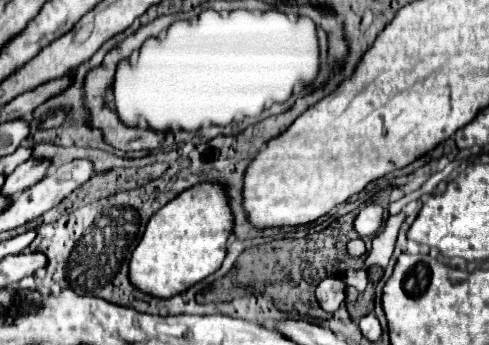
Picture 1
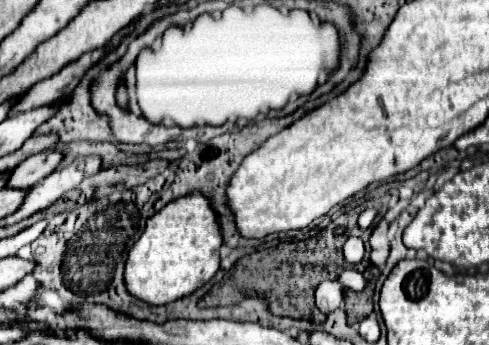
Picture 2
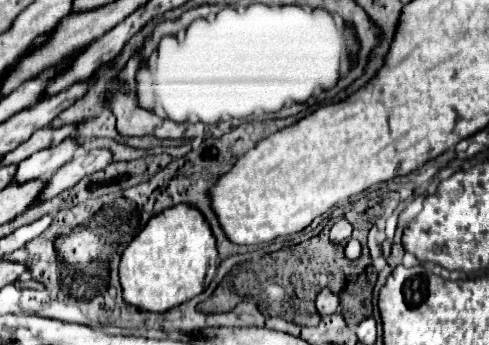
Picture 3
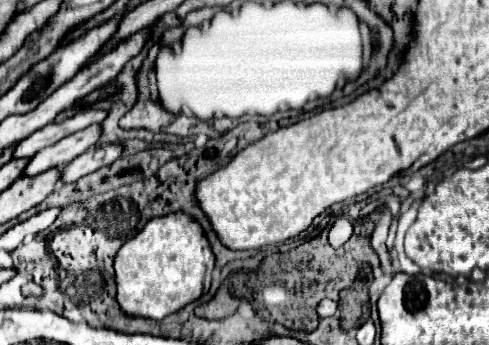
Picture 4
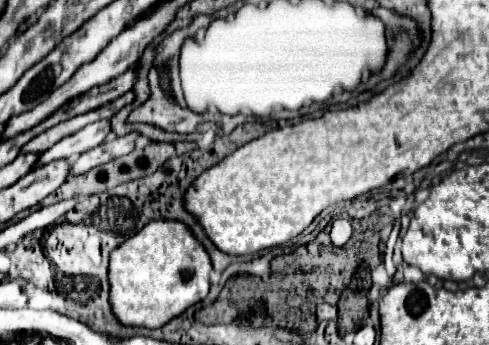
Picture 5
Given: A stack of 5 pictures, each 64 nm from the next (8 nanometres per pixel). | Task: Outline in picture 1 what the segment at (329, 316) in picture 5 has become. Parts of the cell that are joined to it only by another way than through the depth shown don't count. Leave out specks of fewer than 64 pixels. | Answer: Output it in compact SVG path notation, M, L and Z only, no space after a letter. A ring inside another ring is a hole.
M328 276L318 284L316 298L326 312L336 312L346 300L346 284L338 276Z

